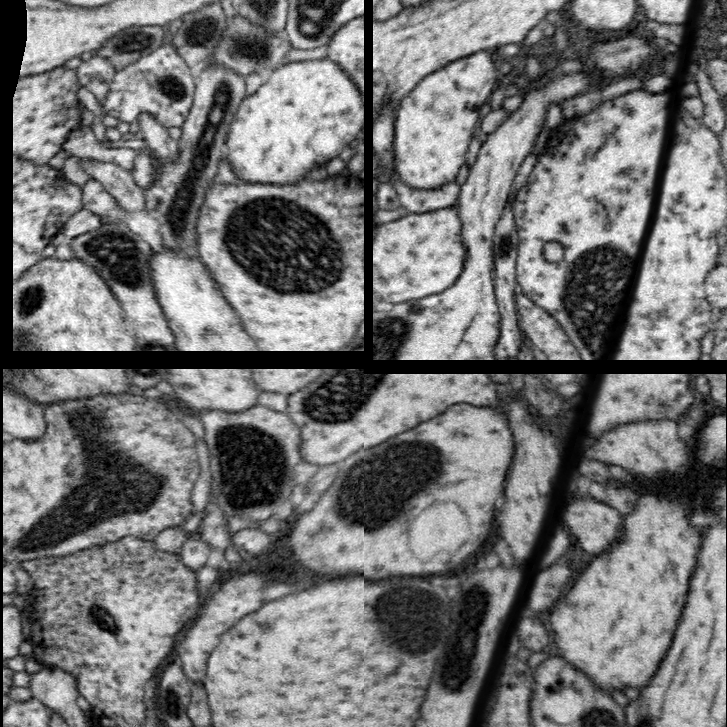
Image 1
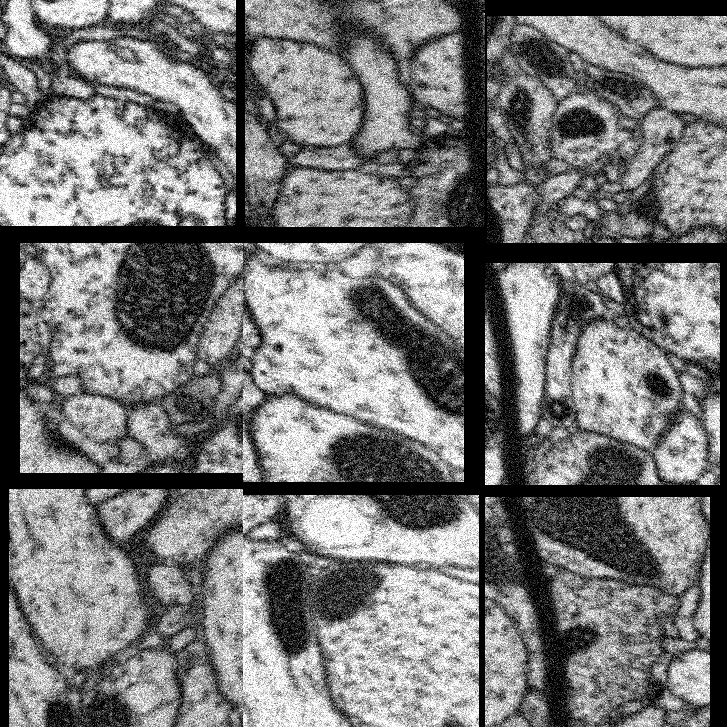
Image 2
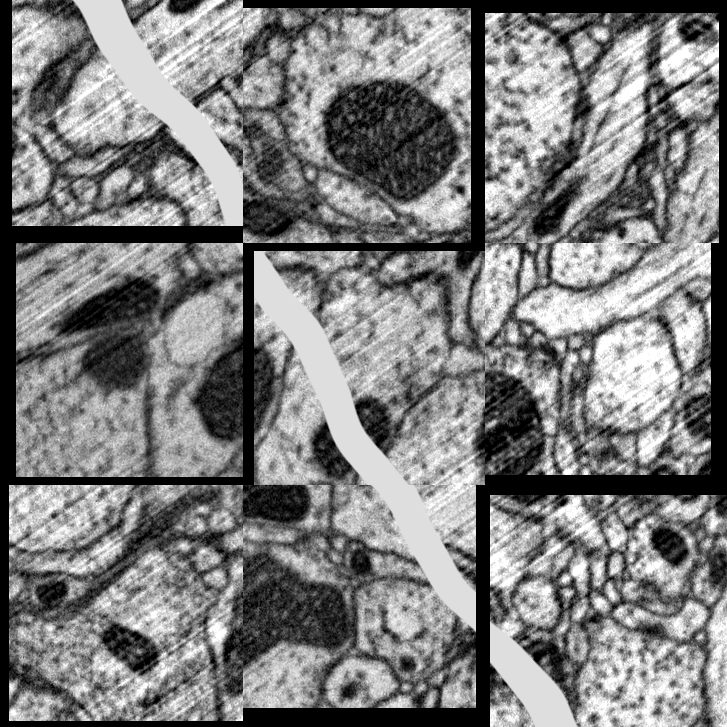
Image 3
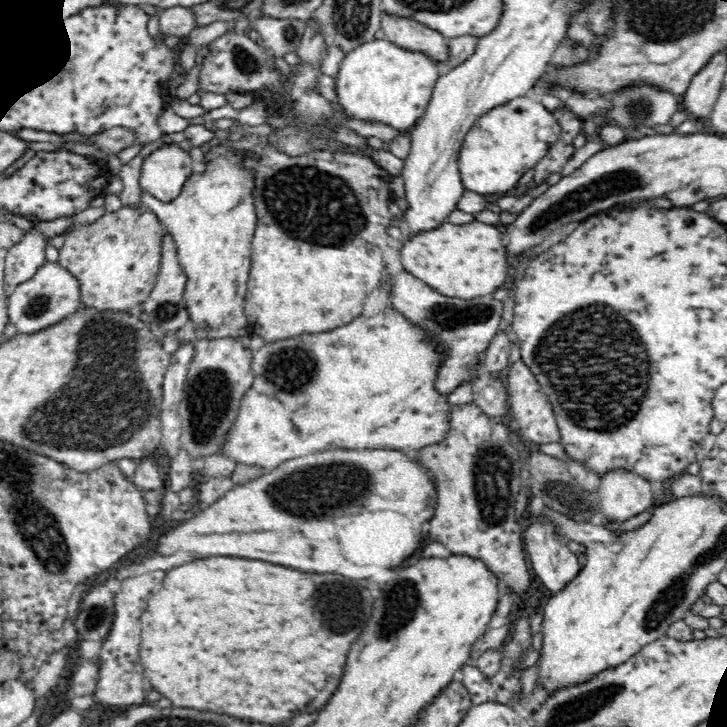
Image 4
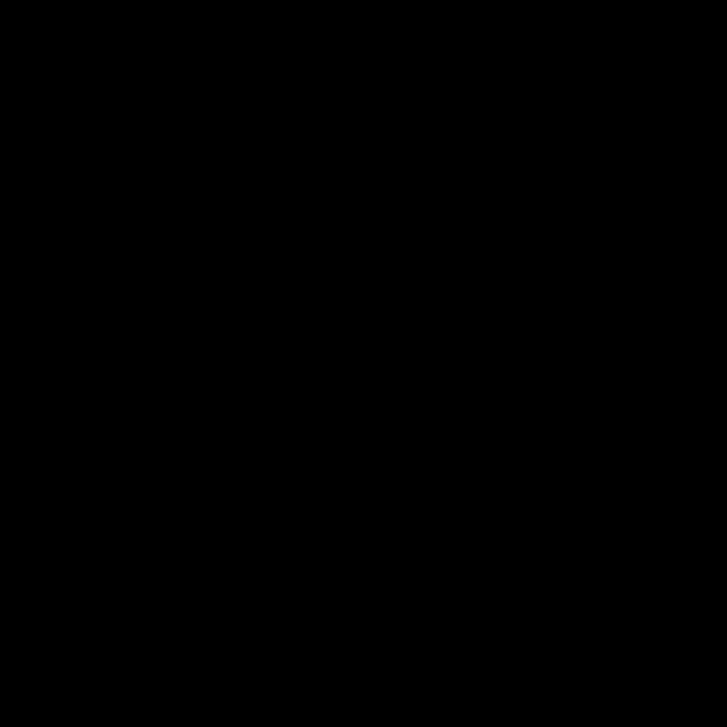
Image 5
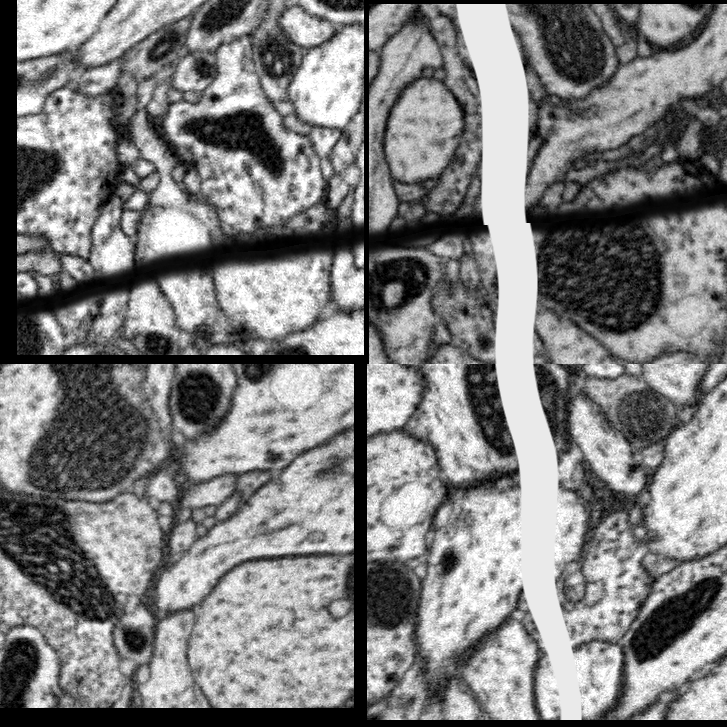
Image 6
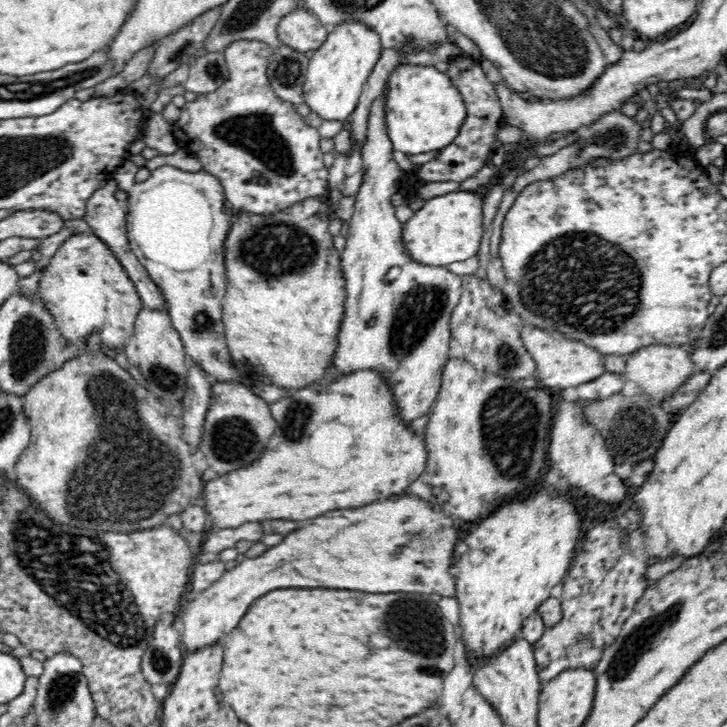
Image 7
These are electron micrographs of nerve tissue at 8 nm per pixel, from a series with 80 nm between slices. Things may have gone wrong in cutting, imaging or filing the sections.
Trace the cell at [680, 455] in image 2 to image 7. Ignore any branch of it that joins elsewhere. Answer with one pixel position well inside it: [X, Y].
[23, 341]

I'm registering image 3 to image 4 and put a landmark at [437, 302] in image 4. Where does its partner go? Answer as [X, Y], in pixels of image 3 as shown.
[463, 309]

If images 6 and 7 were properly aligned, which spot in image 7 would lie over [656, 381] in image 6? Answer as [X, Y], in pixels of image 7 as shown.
[642, 392]

